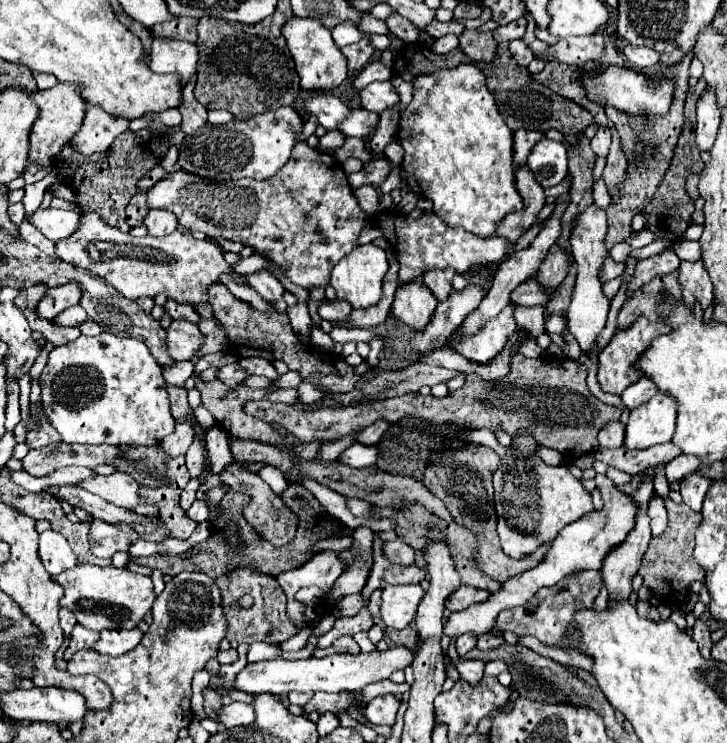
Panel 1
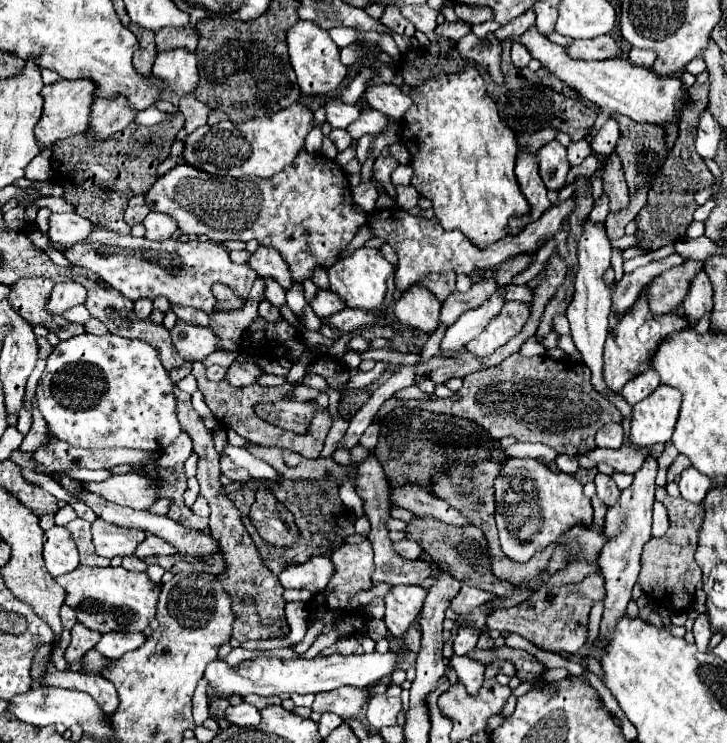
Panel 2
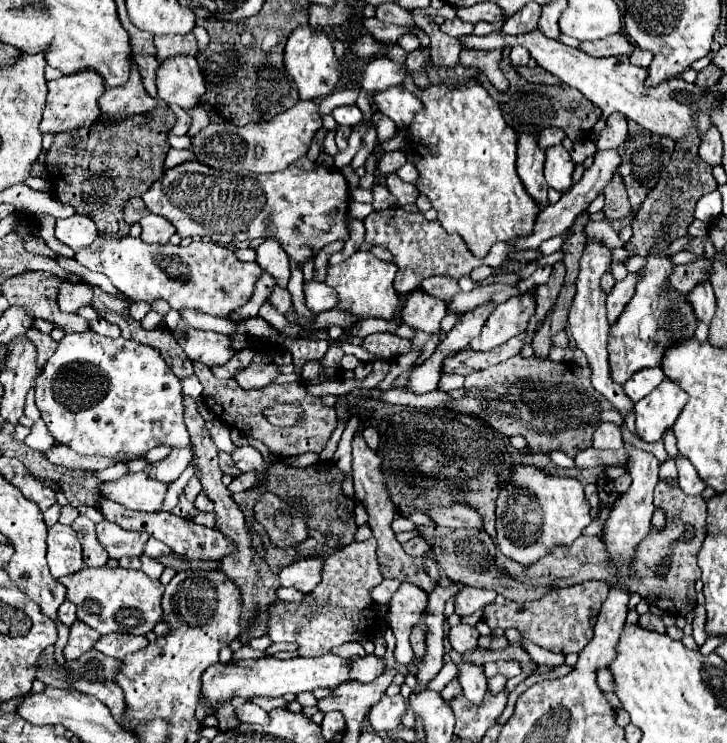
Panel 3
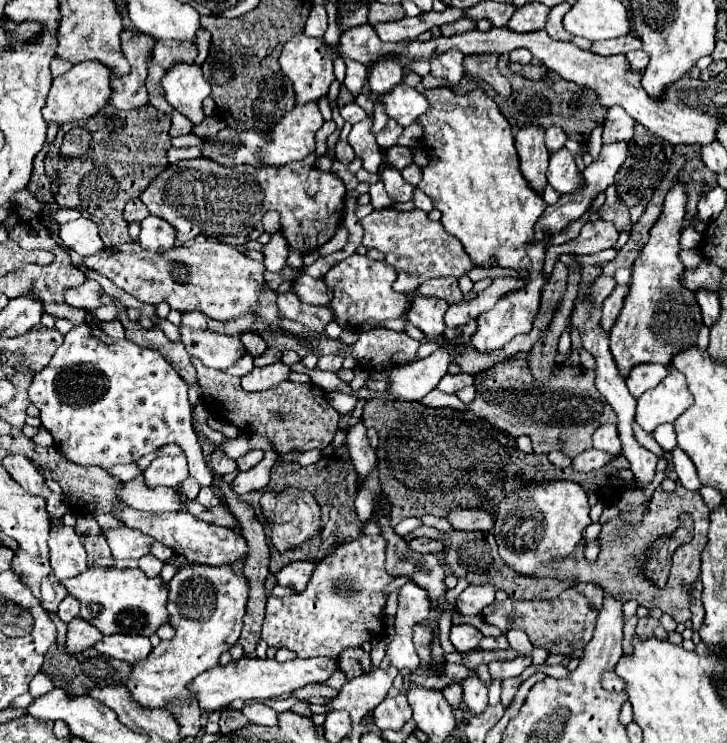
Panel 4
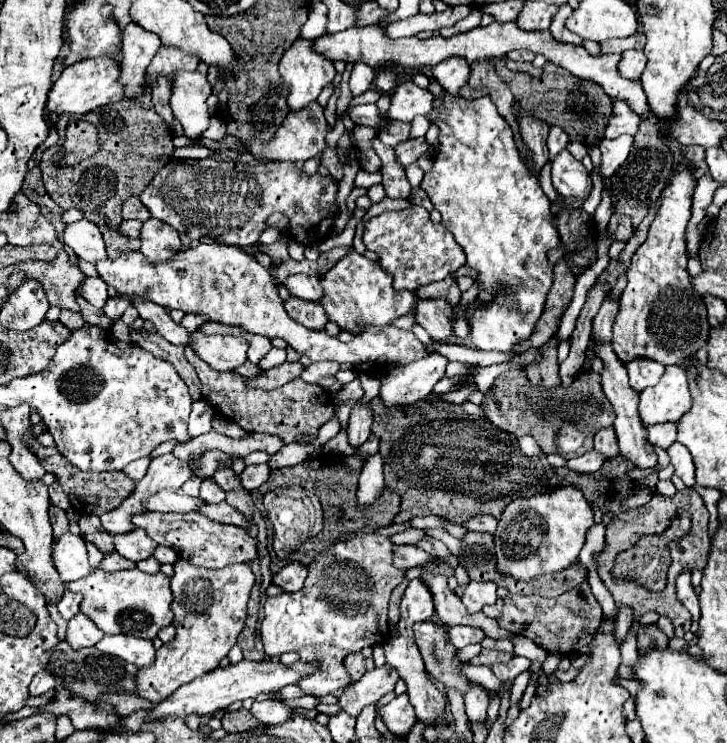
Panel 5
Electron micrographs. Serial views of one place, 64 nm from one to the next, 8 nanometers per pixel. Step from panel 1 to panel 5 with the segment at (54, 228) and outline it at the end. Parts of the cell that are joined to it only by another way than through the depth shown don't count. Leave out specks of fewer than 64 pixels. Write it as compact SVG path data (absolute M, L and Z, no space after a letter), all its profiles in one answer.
M80 220L74 224L68 224L64 228L62 240L66 246L70 246L78 258L86 262L98 262L106 258L106 246L100 228L90 220Z

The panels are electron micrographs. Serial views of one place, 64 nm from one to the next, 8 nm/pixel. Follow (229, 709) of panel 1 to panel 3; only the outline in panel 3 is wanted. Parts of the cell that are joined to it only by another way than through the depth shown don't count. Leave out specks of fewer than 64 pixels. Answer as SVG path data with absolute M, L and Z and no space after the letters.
M246 702L244 706L236 708L236 718L244 724L266 724L266 722L270 722L268 714L252 702Z

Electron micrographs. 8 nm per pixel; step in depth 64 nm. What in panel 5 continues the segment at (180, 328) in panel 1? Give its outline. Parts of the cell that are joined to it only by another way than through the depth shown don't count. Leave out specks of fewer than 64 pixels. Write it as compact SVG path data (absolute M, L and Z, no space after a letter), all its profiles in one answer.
M192 332L190 346L210 368L218 372L234 370L246 362L248 342L240 336L208 336L202 332Z

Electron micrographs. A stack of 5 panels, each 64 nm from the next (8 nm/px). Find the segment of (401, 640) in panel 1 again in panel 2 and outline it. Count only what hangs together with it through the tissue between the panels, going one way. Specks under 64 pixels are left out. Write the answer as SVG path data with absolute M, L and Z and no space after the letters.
M410 628L410 630L406 630L406 638L404 638L404 644L408 646L408 650L410 652L418 652L418 648L420 648L420 630L418 628Z

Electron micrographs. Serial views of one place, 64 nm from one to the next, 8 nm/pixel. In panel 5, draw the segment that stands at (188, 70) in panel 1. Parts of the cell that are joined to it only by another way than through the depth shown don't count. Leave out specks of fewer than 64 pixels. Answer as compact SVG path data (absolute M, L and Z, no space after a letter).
M180 70L170 80L172 84L172 96L170 106L174 110L174 116L182 122L184 134L188 138L200 136L210 122L206 98L212 94L212 88L204 74L196 72L184 72Z

